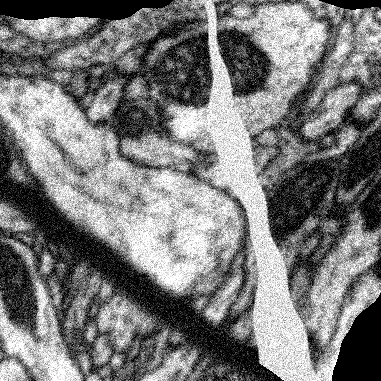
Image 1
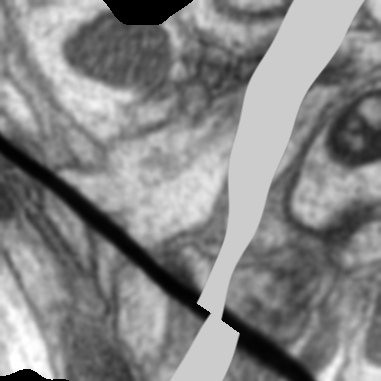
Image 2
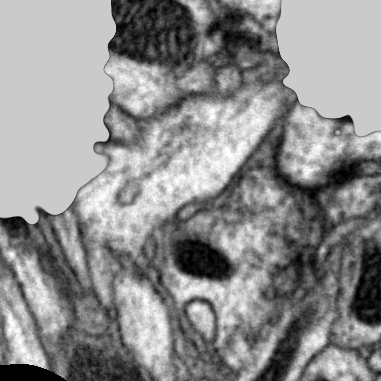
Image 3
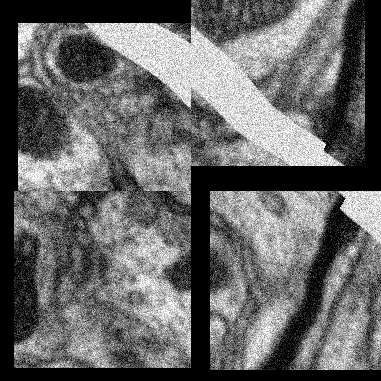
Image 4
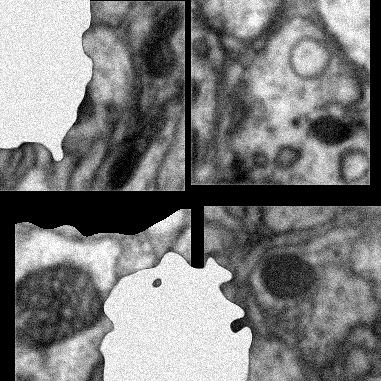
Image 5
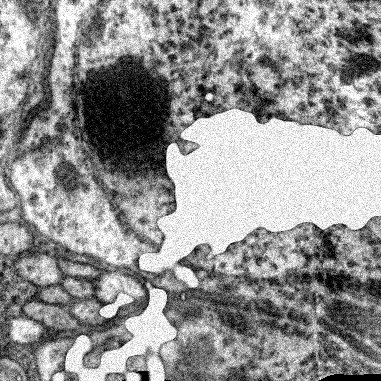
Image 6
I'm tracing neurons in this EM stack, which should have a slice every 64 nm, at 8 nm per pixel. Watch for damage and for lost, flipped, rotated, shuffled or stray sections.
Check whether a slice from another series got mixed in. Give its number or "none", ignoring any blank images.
6

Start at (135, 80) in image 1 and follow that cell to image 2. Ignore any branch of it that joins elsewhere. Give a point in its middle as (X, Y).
(178, 72)

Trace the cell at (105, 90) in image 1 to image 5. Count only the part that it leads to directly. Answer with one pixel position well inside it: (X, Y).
(358, 364)

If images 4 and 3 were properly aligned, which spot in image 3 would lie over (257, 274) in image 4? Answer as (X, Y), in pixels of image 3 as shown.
(149, 260)

